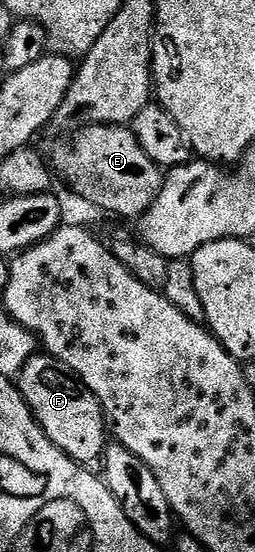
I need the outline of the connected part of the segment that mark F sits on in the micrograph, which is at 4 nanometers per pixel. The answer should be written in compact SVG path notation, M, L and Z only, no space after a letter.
M46 354L31 356L19 371L17 387L41 430L67 455L68 461L81 465L84 470L102 469L103 452L109 443L109 425L104 417L103 407L99 399L79 381L79 376L69 370L69 366L65 366L65 362Z

